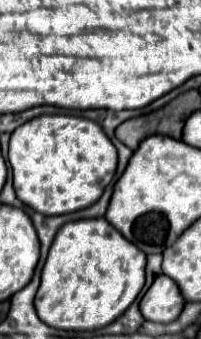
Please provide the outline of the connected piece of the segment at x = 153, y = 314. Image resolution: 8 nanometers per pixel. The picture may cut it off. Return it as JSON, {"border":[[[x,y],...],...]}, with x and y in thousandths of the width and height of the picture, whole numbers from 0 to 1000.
{"border":[[[796,811],[756,835],[756,847],[726,858],[726,870],[697,888],[697,917],[716,941],[766,953],[846,953],[866,947],[896,917],[915,912],[915,876],[886,853],[886,841],[826,817]]]}

